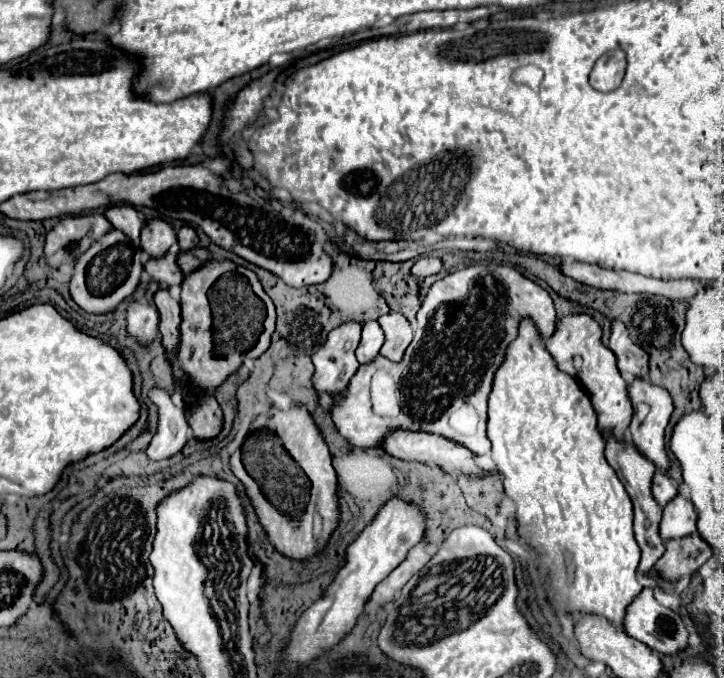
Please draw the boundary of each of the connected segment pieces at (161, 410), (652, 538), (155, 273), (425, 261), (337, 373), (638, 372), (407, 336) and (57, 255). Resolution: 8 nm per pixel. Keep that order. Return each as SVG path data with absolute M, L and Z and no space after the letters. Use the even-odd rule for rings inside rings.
M152 387L148 391L148 399L158 409L158 429L146 449L146 455L154 461L172 457L178 453L188 441L188 421L184 409L174 401L162 387Z
M604 433L604 439L606 439L606 459L608 463L614 467L618 479L622 481L624 489L628 491L630 499L632 499L632 505L634 505L634 533L636 533L636 541L638 541L638 547L642 551L642 557L640 557L640 565L638 565L638 571L640 573L648 573L654 563L660 559L660 555L664 553L664 541L660 537L660 531L658 531L658 525L660 525L660 517L662 517L662 509L658 507L658 503L654 501L652 497L652 475L654 475L654 463L642 455L636 445L630 441L630 439L616 439L614 435L610 433Z
M172 247L172 251L160 259L150 259L146 263L146 273L158 281L162 287L180 285L184 275L178 265L178 247Z
M420 257L414 265L412 265L412 275L414 277L428 277L434 273L440 273L442 269L442 261L436 257Z
M348 321L348 323L342 323L338 327L334 327L330 333L328 333L328 339L326 343L312 355L312 363L316 367L316 373L314 373L314 389L324 397L326 393L330 395L340 395L340 391L344 391L344 387L348 385L348 381L352 379L352 375L356 373L356 367L360 365L356 361L356 347L360 343L360 329L362 325L360 323L354 323L354 321Z
M620 319L612 321L610 349L618 359L618 369L626 379L648 377L648 353L630 341L628 331Z
M386 313L378 319L378 323L382 325L382 331L386 335L380 353L390 361L400 361L414 335L408 319L402 313Z
M102 213L62 217L52 231L48 231L44 241L44 257L48 267L60 269L64 263L74 265L80 253L84 253L110 229L112 225Z

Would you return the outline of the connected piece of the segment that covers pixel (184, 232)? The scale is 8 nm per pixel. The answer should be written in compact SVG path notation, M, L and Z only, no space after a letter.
M182 227L180 231L178 231L178 245L180 245L180 251L190 251L190 249L194 249L196 245L198 245L198 235L196 235L196 231L192 229L192 227Z

